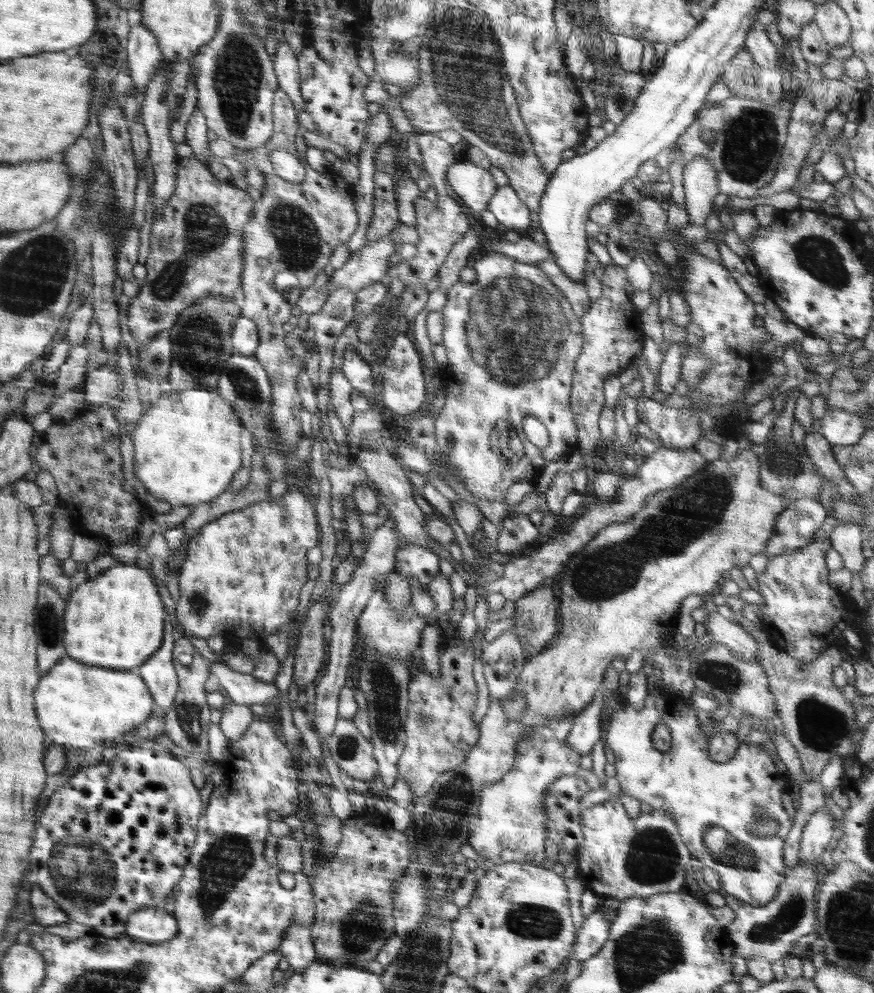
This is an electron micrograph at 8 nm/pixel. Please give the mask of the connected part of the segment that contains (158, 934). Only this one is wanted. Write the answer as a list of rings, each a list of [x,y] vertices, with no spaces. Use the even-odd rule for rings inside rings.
[[[162,906],[136,911],[125,922],[125,935],[143,943],[172,940],[178,932],[178,921]]]

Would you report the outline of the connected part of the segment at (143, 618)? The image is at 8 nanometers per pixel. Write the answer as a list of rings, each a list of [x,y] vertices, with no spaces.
[[[136,563],[120,564],[74,586],[66,600],[66,657],[89,665],[128,671],[154,654],[164,638],[166,612],[154,578]]]

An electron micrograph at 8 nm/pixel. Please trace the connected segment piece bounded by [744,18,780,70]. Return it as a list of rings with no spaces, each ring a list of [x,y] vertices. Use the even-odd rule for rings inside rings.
[[[758,18],[751,23],[744,43],[746,50],[752,55],[753,62],[759,64],[764,69],[776,69],[778,66],[780,53],[774,44],[768,39],[767,32]]]

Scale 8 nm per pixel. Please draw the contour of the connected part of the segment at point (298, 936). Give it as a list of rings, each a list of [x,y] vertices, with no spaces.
[[[288,924],[286,934],[278,946],[288,961],[290,972],[302,974],[312,962],[316,961],[315,946],[308,926]]]

